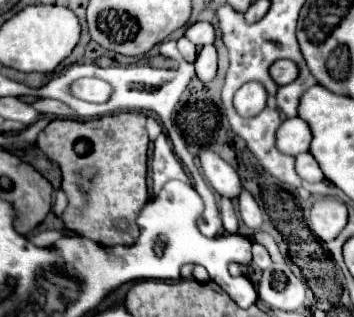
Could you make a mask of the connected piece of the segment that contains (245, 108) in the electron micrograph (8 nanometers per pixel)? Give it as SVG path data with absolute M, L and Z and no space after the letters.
M246 83L234 95L234 107L242 117L254 117L266 107L266 89L262 83Z

